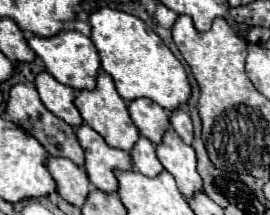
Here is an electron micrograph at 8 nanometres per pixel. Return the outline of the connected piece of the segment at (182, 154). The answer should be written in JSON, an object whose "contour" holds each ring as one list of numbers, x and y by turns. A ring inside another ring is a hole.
{"contour":[[172,127,156,145,156,157,162,167,174,175,178,191,186,199,190,199,196,191,202,191,202,177,196,171,194,149,182,143,182,139,178,139,178,133]]}

